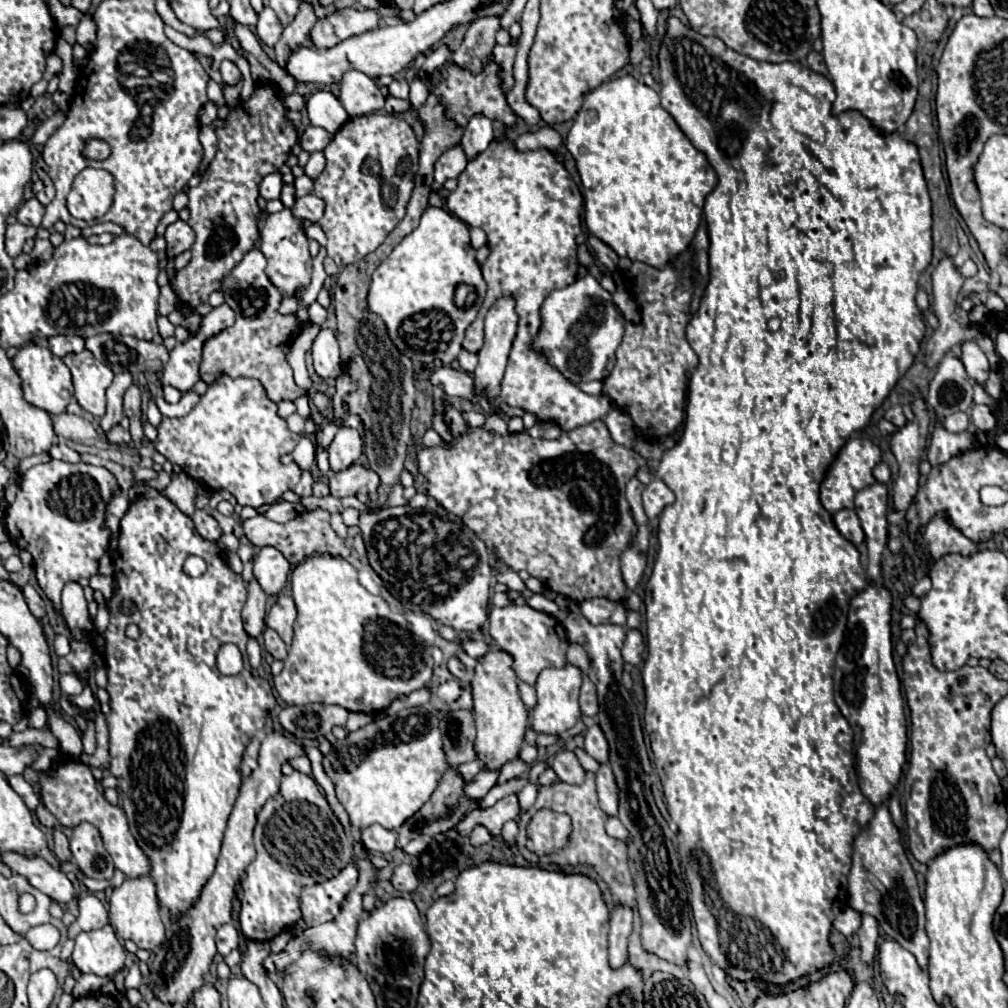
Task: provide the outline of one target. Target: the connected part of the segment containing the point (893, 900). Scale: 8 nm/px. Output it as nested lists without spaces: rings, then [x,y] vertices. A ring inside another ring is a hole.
[[[886,804],[876,808],[868,828],[854,838],[852,870],[848,874],[850,906],[860,914],[870,914],[878,920],[878,926],[896,940],[902,948],[910,950],[918,964],[926,970],[928,966],[928,936],[924,932],[924,904],[918,888],[916,874],[902,846],[898,826],[892,822]]]

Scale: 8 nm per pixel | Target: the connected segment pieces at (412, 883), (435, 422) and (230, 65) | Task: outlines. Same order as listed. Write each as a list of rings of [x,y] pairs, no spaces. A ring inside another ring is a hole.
[[[400,864],[394,868],[392,884],[400,892],[414,892],[418,888],[418,876],[410,864]]]
[[[434,414],[434,418],[432,418],[432,428],[434,428],[434,430],[436,430],[436,432],[446,440],[446,442],[452,440],[452,436],[448,434],[448,426],[446,426],[442,414]]]
[[[224,60],[224,62],[220,64],[220,74],[222,74],[222,80],[224,80],[226,84],[236,84],[238,78],[240,78],[238,66],[236,66],[234,62],[230,62],[230,60]]]

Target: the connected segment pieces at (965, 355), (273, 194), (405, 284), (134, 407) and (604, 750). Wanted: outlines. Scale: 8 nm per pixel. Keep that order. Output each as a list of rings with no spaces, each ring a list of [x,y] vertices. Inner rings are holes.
[[[966,342],[962,346],[962,362],[972,380],[976,380],[980,386],[984,386],[984,382],[988,382],[990,362],[988,362],[986,354],[978,348],[976,342]]]
[[[274,172],[274,174],[268,174],[262,184],[260,184],[260,196],[268,202],[268,200],[274,200],[274,198],[280,198],[280,190],[282,190],[282,176],[280,172]]]
[[[428,208],[422,214],[418,228],[414,232],[410,232],[390,252],[390,256],[374,270],[372,280],[370,280],[368,298],[366,298],[366,310],[382,318],[382,322],[386,324],[388,336],[392,338],[392,342],[398,350],[402,354],[406,354],[410,360],[422,362],[420,360],[422,354],[414,352],[412,348],[446,348],[448,360],[456,358],[458,352],[462,350],[460,344],[464,340],[464,330],[476,318],[478,308],[486,294],[486,282],[480,274],[480,266],[478,266],[474,254],[476,252],[472,250],[470,236],[468,236],[468,224],[464,224],[460,218],[456,218],[454,214],[450,214],[442,208]],[[460,284],[474,288],[472,300],[462,308],[456,306],[456,302],[454,302],[454,292]],[[428,310],[444,310],[444,314],[450,316],[450,320],[454,324],[454,336],[448,342],[448,346],[446,346],[446,332],[430,332],[430,338],[432,338],[432,334],[436,336],[430,342],[422,342],[418,338],[418,328],[422,326],[422,332],[424,332],[428,320],[432,320],[432,318],[428,318],[428,314],[424,314]],[[398,328],[402,330],[402,337],[398,333]]]
[[[130,386],[124,394],[124,414],[130,418],[130,434],[136,444],[140,446],[140,440],[144,438],[142,432],[142,408],[140,408],[140,390],[136,386]]]
[[[598,724],[590,726],[584,734],[584,750],[594,758],[598,760],[600,764],[606,764],[608,762],[608,742],[600,730]]]

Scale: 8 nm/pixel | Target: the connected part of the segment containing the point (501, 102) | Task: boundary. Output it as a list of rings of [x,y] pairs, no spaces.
[[[488,56],[486,64],[482,66],[482,70],[478,74],[472,74],[470,70],[456,66],[454,62],[446,62],[446,64],[438,66],[430,74],[430,78],[426,78],[426,88],[444,106],[444,116],[448,120],[452,120],[458,128],[464,128],[468,124],[468,120],[474,118],[476,114],[484,114],[486,118],[500,122],[504,128],[514,128],[516,126],[516,114],[508,106],[502,82],[504,82],[504,78],[500,76],[500,66],[496,64],[494,56]]]

